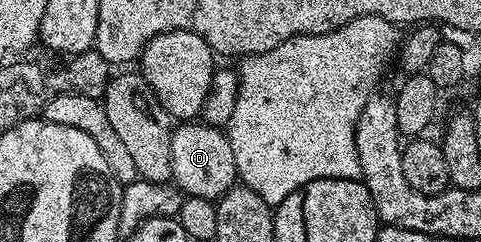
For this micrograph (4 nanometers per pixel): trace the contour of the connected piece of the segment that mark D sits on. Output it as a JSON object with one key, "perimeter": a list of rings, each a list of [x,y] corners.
{"perimeter":[[[181,121],[173,128],[171,137],[172,182],[186,196],[218,200],[238,182],[235,153],[228,134],[220,127],[210,127],[204,121]]]}

